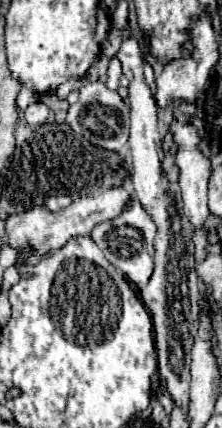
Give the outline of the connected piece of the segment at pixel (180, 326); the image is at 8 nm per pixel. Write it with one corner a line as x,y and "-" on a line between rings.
126,39
118,51
118,59
122,61
124,77
128,77
128,101
130,101
130,151
132,151
132,169
130,179
134,185
134,195
152,215
158,235
154,241
156,247
156,267
148,281
148,285
140,291
140,297
146,309
152,315
154,323
154,343
158,355
158,373
162,381
166,381
166,391
172,395
176,405
188,407
188,391
190,391
190,353
194,345
194,337
198,331
198,315
200,315
200,291
198,279
194,273
194,225
182,211
182,197
178,183
170,183
162,173
162,137
158,131
156,119
156,101
152,89
144,81
144,55
140,43
136,39

